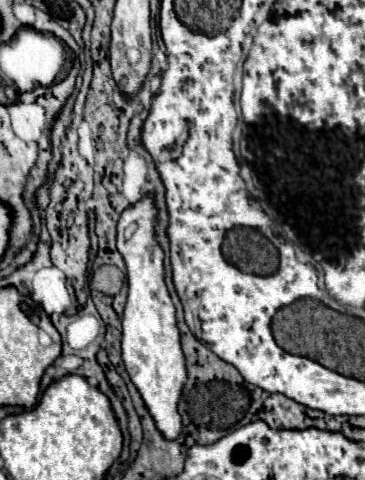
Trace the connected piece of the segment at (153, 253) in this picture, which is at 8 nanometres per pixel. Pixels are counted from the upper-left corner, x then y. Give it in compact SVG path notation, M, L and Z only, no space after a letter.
M144 195L138 203L126 209L118 221L118 251L128 269L128 301L122 313L122 359L162 435L166 439L176 439L182 427L176 403L184 387L186 363L180 347L174 305L164 283L164 251L154 239L154 225L156 207L152 195Z

